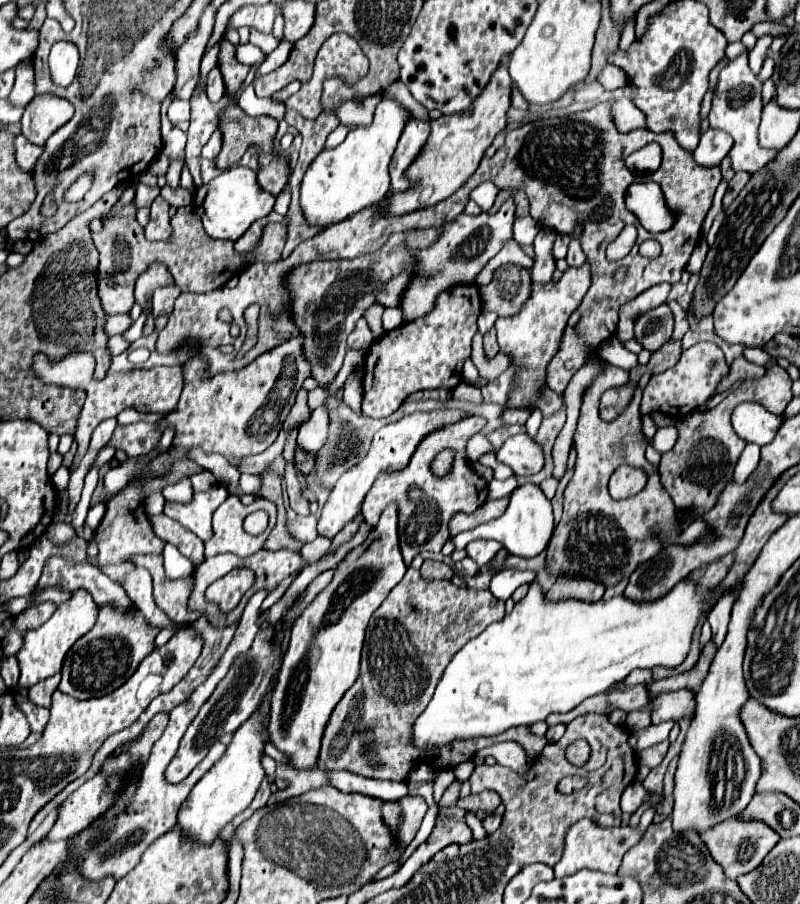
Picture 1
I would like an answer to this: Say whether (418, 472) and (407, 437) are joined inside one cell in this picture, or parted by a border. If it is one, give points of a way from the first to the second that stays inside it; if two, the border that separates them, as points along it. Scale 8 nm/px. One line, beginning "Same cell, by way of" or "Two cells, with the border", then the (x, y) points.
Two cells, with the border (390, 473), (405, 469), (413, 458), (413, 453), (416, 453), (421, 441), (424, 441), (425, 437), (435, 432)

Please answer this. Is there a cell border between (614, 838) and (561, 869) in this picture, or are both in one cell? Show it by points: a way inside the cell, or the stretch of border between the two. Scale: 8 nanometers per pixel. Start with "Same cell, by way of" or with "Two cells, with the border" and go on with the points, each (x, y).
Same cell, by way of (596, 852)

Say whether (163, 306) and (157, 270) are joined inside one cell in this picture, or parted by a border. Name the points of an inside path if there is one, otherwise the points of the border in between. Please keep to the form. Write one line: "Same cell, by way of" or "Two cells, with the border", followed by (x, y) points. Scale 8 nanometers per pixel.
Two cells, with the border (148, 307), (150, 305), (151, 296), (155, 289), (162, 288), (162, 286), (169, 286), (174, 284)

